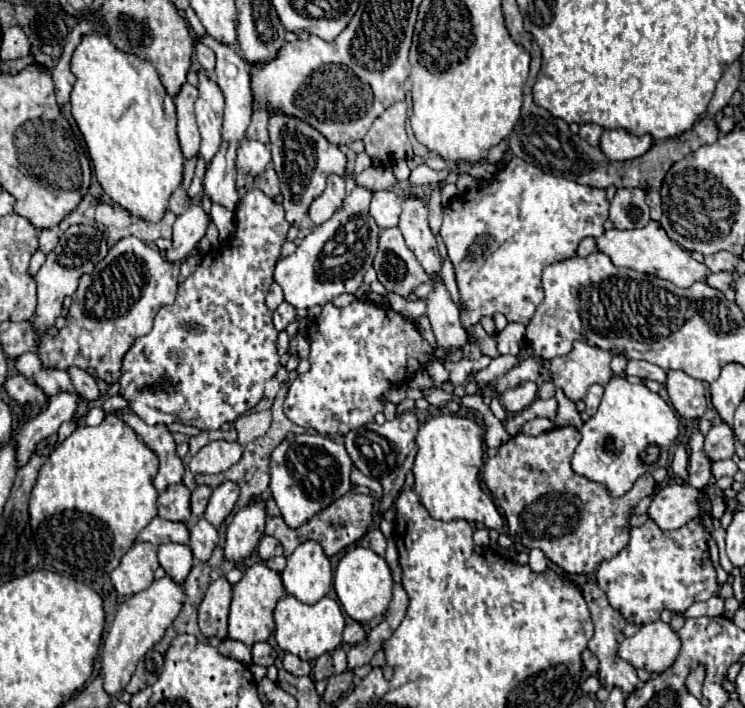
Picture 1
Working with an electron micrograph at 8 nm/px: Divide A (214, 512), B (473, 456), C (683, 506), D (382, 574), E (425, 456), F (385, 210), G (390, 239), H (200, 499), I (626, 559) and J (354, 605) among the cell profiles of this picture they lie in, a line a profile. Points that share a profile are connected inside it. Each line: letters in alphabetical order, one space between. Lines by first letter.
A
B E
C
D J
F
G
H
I

